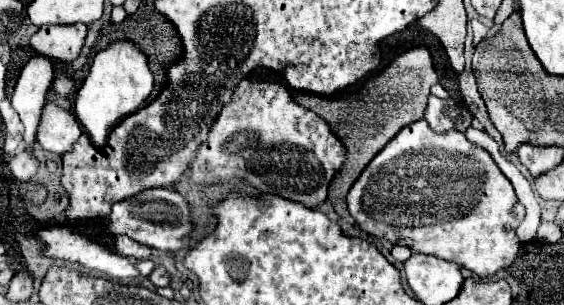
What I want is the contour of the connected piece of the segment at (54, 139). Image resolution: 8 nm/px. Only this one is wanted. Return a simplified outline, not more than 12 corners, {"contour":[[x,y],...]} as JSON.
{"contour":[[56,102],[44,106],[38,144],[66,154],[82,134],[76,116]]}

